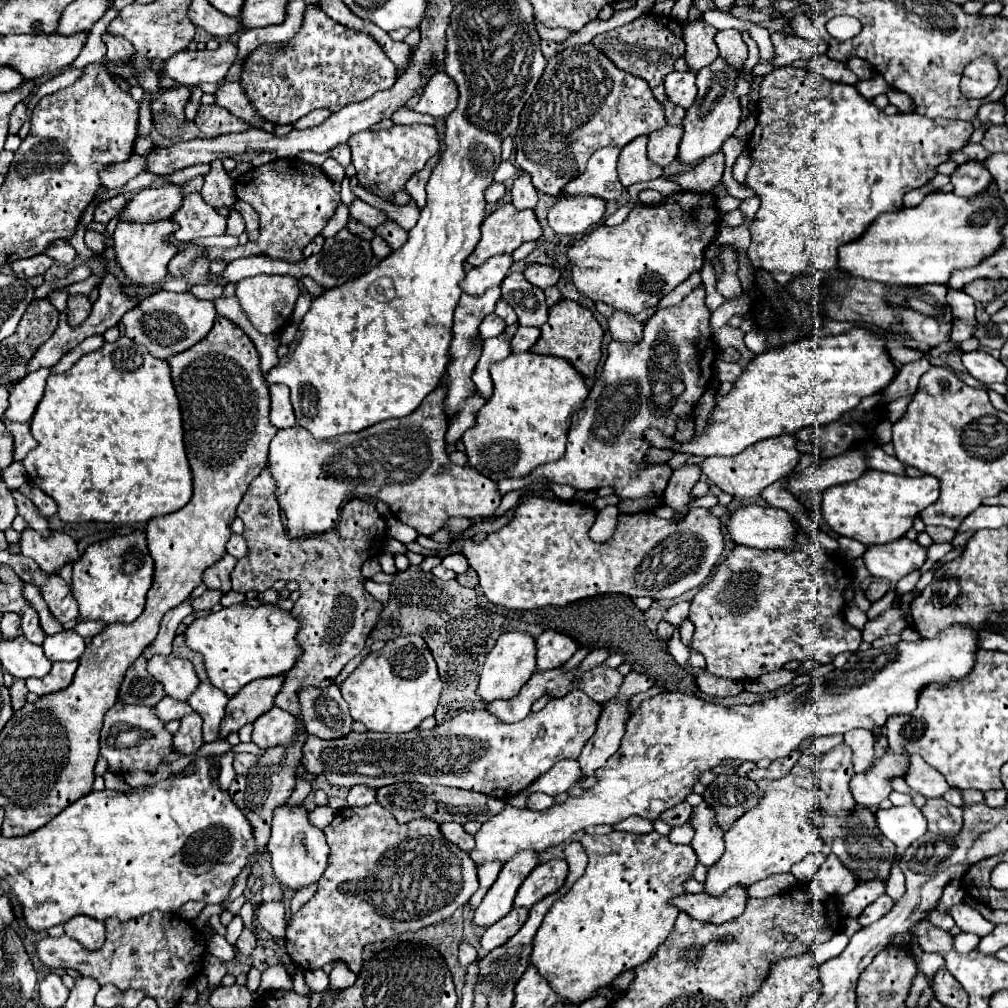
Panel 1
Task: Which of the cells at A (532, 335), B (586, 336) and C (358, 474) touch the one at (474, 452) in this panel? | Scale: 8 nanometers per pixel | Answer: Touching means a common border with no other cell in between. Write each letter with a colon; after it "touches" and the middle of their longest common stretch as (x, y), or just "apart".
A: touches (520, 352)
B: touches (560, 357)
C: touches (482, 473)

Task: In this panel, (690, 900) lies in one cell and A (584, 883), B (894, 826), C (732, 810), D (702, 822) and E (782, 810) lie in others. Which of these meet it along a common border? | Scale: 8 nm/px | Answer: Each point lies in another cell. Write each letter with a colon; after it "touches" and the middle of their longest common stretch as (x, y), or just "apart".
A: touches (675, 906)
B: apart
C: apart
D: apart
E: touches (724, 891)

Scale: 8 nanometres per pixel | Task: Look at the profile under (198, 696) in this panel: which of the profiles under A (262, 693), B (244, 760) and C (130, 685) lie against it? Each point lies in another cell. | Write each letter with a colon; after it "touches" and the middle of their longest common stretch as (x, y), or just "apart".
A: touches (223, 717)
B: apart
C: apart

